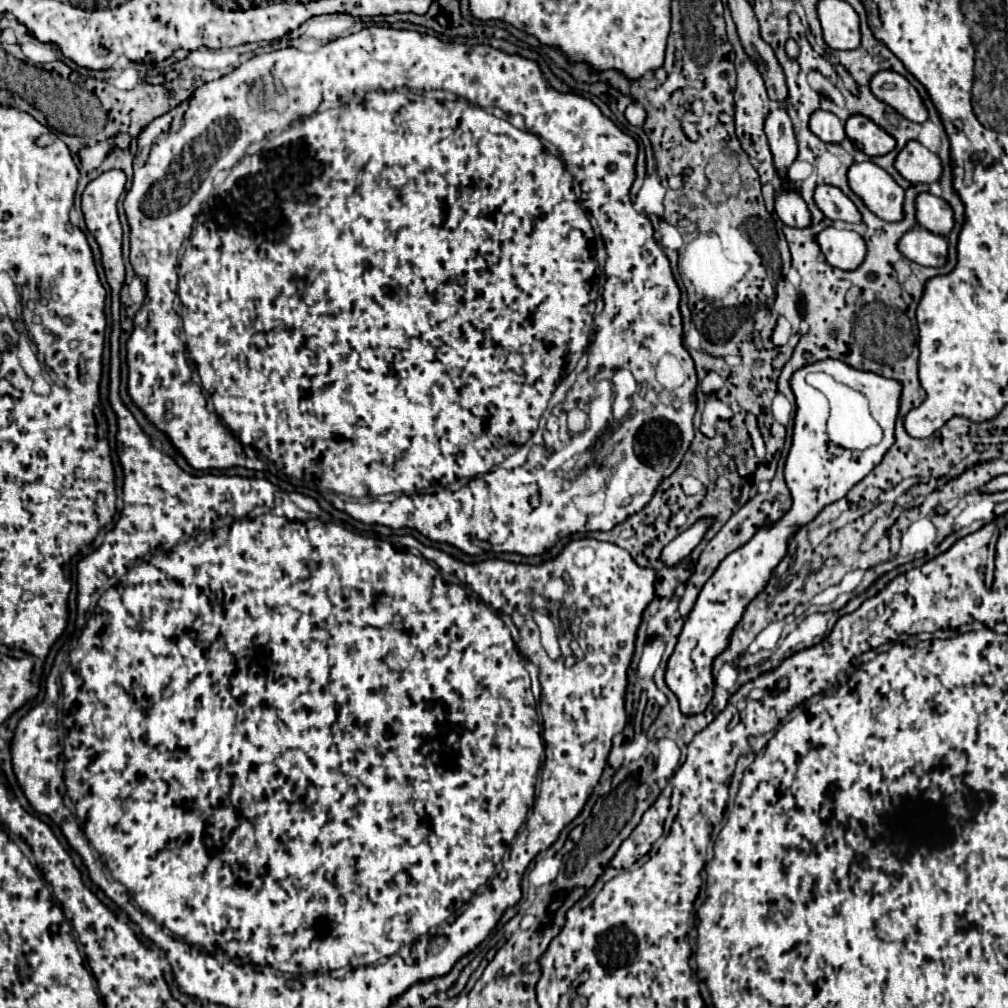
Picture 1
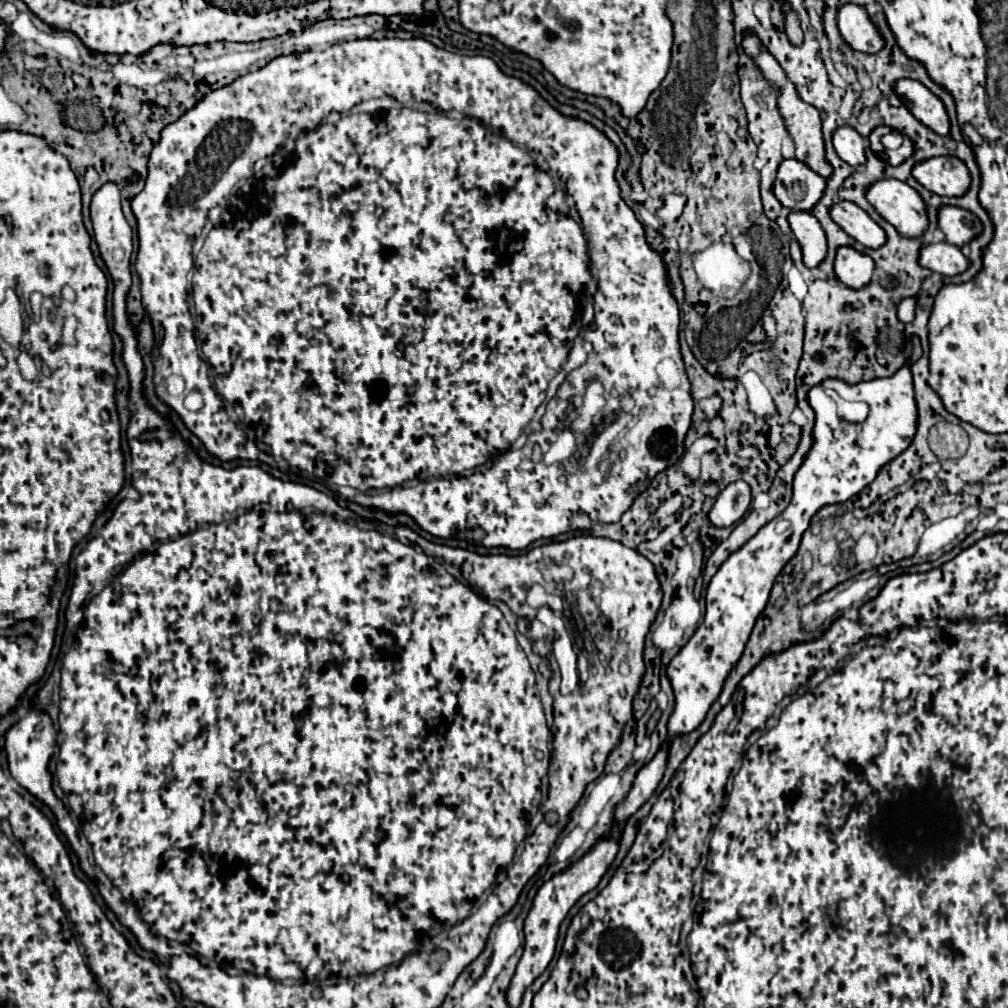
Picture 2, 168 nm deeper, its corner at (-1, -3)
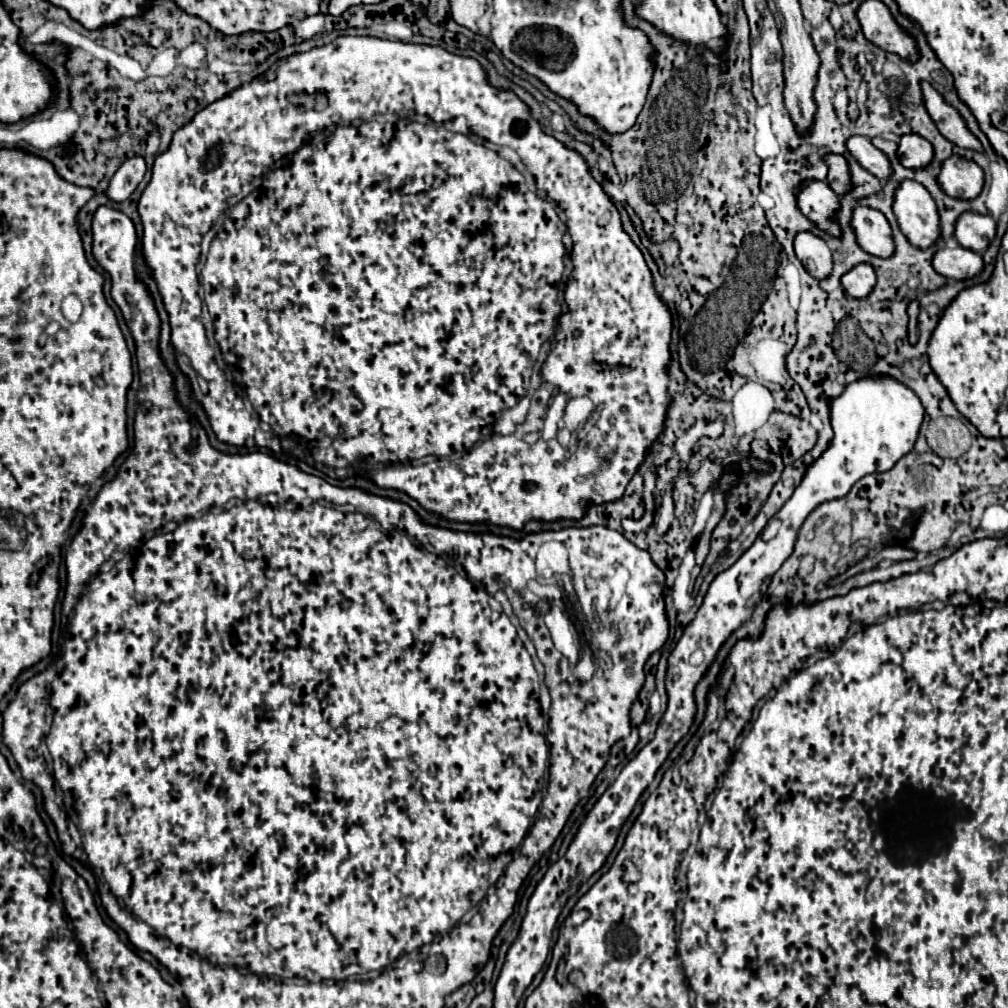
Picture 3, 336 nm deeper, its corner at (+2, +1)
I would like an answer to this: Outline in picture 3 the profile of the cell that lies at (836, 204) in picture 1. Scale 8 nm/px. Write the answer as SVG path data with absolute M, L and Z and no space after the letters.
M856 207L852 211L852 229L858 245L876 257L890 257L894 251L892 229L886 217L870 207Z

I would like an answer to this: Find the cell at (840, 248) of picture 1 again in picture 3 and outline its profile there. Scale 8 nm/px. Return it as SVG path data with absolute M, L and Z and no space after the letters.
M858 263L848 273L842 275L840 283L842 283L842 287L846 289L848 295L852 295L856 299L866 297L872 291L872 287L876 285L874 267L870 263Z

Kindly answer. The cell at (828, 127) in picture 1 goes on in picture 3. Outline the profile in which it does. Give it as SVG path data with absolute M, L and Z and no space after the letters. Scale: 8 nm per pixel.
M852 135L846 141L846 149L850 151L850 155L872 175L876 175L878 179L888 177L890 169L888 169L888 159L882 151L878 151L868 137L860 137L860 135Z

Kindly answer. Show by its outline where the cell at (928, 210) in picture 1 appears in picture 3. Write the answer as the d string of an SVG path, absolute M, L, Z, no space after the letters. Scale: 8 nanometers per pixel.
M966 211L956 219L954 237L958 243L972 251L982 251L996 235L996 221L990 215Z

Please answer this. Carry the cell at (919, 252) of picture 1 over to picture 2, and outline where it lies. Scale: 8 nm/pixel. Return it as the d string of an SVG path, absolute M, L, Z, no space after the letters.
M931 243L921 249L919 263L935 273L953 277L963 273L969 267L969 259L961 253L959 247L951 243Z

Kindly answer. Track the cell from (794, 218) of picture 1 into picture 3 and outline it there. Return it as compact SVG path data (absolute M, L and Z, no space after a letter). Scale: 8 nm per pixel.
M800 231L794 239L794 251L812 277L824 279L830 275L832 249L822 237L816 237L812 231Z

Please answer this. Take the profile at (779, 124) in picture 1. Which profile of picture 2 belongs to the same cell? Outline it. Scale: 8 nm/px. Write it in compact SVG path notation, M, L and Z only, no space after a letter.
M797 159L783 161L775 179L775 197L793 211L811 211L823 197L827 181Z

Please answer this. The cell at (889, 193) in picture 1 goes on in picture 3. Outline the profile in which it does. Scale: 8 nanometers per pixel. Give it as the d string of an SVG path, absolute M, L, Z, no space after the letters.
M900 181L894 189L894 215L908 241L920 249L926 249L940 237L938 209L932 195L924 185L916 181Z

